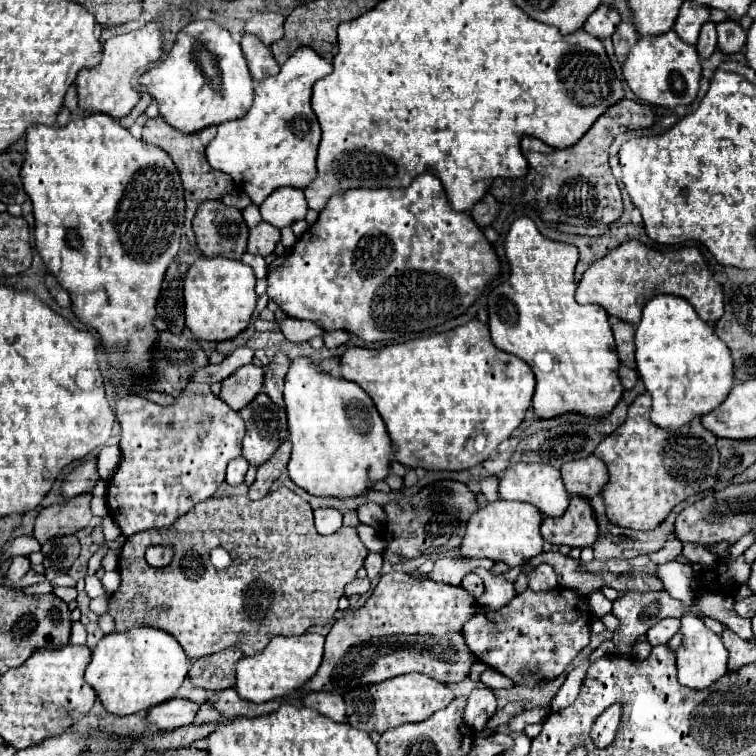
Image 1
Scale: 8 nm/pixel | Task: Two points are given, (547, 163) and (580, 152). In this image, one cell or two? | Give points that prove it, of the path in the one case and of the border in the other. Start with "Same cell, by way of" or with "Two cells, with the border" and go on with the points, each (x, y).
Same cell, by way of (548, 161)

